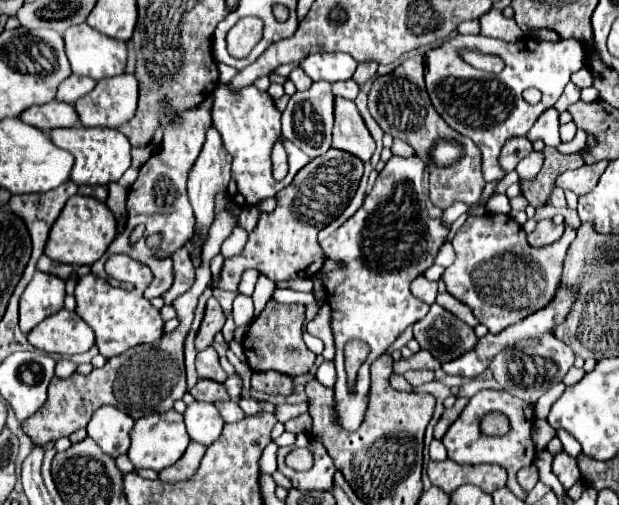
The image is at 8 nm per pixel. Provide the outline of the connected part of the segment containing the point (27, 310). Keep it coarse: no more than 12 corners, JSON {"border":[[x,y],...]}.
{"border":[[36,272],[20,298],[20,330],[64,308],[64,282]]}

